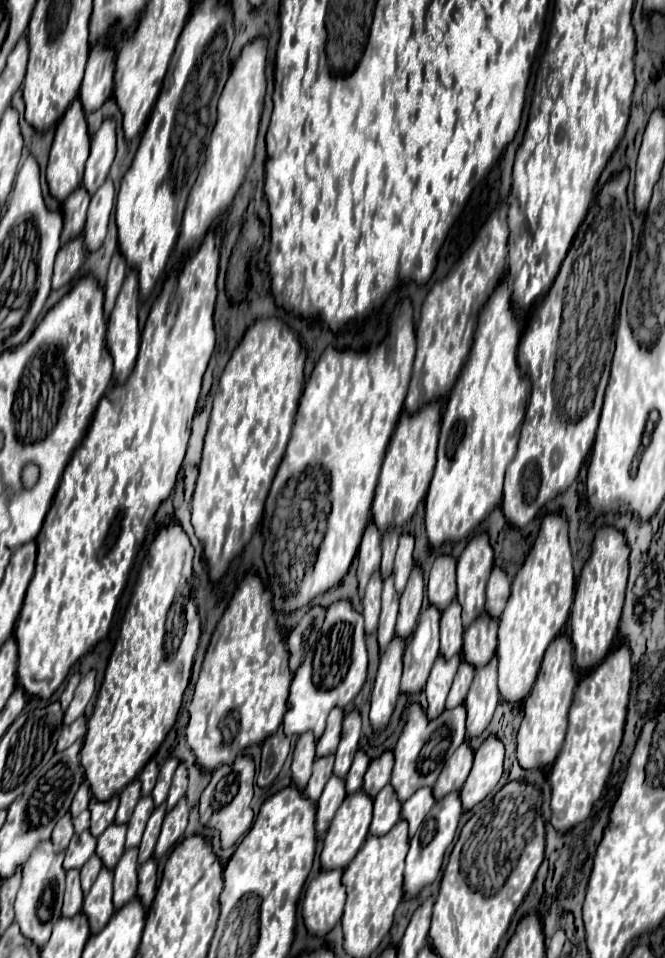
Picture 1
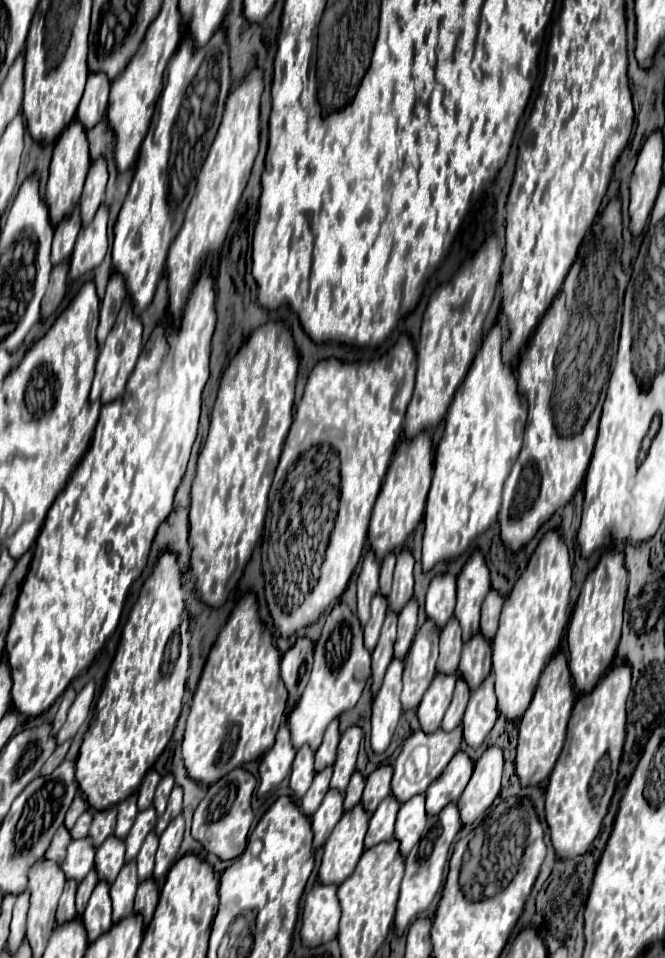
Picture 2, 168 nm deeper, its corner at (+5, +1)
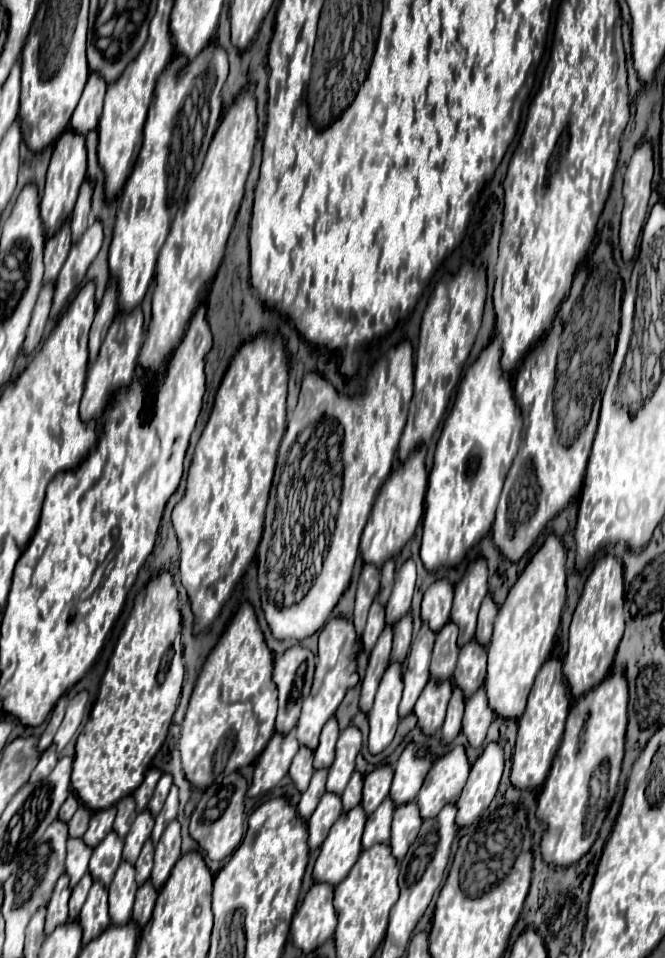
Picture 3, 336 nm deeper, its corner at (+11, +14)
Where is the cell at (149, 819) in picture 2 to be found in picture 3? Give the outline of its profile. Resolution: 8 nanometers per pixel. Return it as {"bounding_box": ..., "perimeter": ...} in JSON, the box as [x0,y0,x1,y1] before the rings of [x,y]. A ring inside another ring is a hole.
{"bounding_box":[123,810,153,864],"perimeter":[[[149,810],[141,812],[137,816],[137,820],[131,824],[131,830],[125,838],[125,848],[123,848],[123,860],[133,864],[137,860],[137,854],[141,852],[141,846],[151,838],[151,830],[153,830],[153,816],[149,814]]]}

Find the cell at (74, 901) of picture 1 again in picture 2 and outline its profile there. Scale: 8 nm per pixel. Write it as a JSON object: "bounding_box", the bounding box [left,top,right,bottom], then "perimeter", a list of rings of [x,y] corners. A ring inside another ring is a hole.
{"bounding_box":[57,879,77,923],"perimeter":[[[67,879],[63,895],[59,899],[59,907],[57,907],[57,923],[75,919],[75,889],[77,889],[77,883],[73,879]]]}

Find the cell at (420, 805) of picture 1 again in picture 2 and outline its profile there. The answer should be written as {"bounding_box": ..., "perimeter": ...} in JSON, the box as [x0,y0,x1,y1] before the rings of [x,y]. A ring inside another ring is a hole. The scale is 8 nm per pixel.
{"bounding_box":[395,795,427,857],"perimeter":[[[415,795],[401,805],[397,823],[395,823],[395,839],[401,843],[401,855],[405,857],[411,847],[421,839],[427,827],[427,813],[425,813],[425,795]]]}

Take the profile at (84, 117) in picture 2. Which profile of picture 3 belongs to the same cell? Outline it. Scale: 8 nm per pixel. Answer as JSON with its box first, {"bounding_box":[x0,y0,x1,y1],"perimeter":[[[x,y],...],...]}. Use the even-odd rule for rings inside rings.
{"bounding_box":[71,72,107,134],"perimeter":[[[91,72],[87,86],[83,90],[83,96],[75,108],[73,118],[71,118],[71,128],[77,130],[77,134],[87,134],[97,128],[101,112],[103,112],[105,90],[107,90],[105,80],[101,80],[95,72]]]}

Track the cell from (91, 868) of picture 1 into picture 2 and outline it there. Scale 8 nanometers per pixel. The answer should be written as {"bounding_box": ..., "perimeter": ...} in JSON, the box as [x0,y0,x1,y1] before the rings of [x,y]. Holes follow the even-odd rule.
{"bounding_box":[77,869,99,915],"perimeter":[[[91,869],[91,871],[87,873],[87,879],[83,879],[83,881],[79,883],[79,887],[77,887],[77,915],[83,913],[83,909],[85,909],[87,901],[89,901],[89,895],[91,895],[91,891],[95,889],[97,881],[99,881],[99,879],[97,879],[97,871]]]}

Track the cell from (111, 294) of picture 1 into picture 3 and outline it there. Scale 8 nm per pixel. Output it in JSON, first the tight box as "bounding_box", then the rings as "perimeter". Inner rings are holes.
{"bounding_box":[89,280,117,366],"perimeter":[[[111,280],[109,286],[107,286],[105,296],[103,296],[99,308],[97,308],[93,326],[91,326],[91,334],[89,334],[89,366],[97,360],[101,342],[105,340],[105,334],[107,334],[115,314],[117,314],[117,286],[115,286],[115,280]]]}

